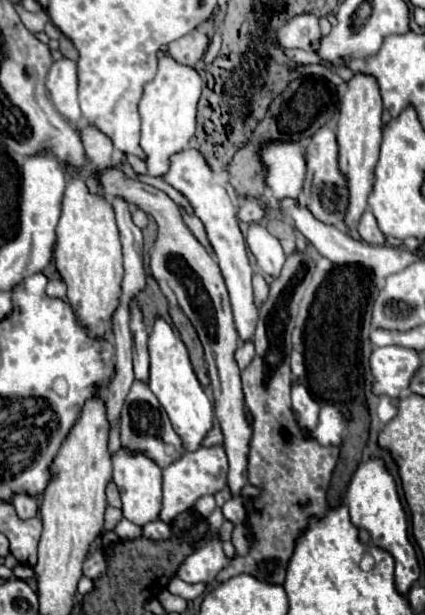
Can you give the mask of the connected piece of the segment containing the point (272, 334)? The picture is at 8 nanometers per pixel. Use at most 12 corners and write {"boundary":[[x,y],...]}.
{"boundary":[[289,256],[261,304],[241,374],[253,416],[249,554],[217,576],[283,586],[327,512],[341,446],[291,410],[293,318],[311,284]]}

